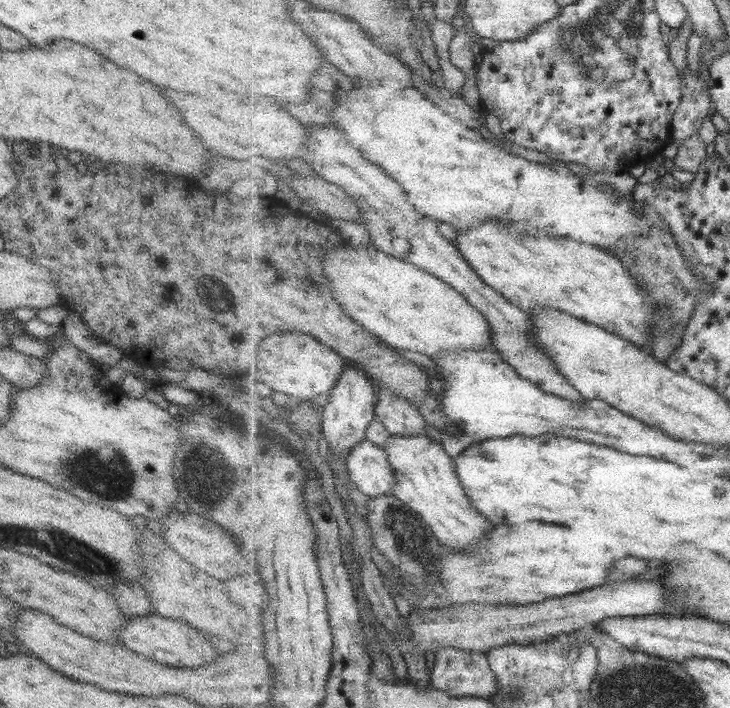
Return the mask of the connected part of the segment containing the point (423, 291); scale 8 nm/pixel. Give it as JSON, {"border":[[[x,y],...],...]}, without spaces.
{"border":[[[346,245],[331,250],[321,260],[321,265],[325,269],[325,275],[329,275],[331,279],[334,297],[339,300],[346,313],[374,336],[394,348],[419,352],[431,360],[439,359],[442,351],[494,350],[494,332],[487,318],[447,281],[425,272],[413,263],[381,252],[374,246],[353,248]]]}

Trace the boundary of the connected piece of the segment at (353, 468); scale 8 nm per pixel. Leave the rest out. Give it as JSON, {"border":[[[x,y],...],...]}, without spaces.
{"border":[[[364,441],[351,450],[346,458],[350,482],[355,483],[371,498],[393,495],[395,469],[389,463],[387,451],[370,441]]]}

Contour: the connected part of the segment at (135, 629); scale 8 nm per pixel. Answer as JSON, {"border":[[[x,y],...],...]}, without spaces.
{"border":[[[151,612],[145,616],[126,617],[125,624],[117,630],[116,642],[149,660],[175,668],[195,668],[218,657],[213,644],[207,642],[197,628],[187,626],[181,619],[165,618]]]}

